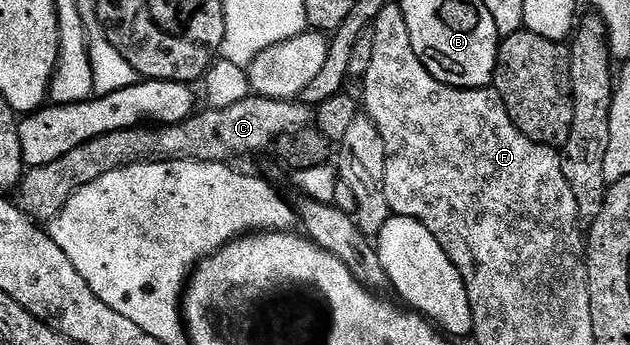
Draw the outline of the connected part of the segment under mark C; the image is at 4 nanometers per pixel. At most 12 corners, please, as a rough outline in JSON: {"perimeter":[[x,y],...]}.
{"perimeter":[[250,95],[174,125],[115,131],[30,168],[18,206],[39,223],[106,173],[232,162],[310,128],[299,99]]}

